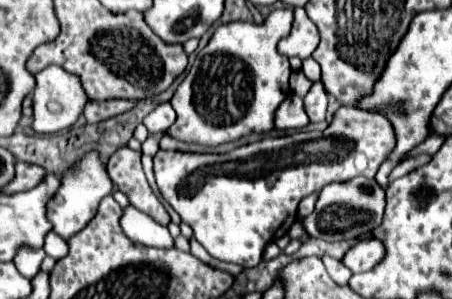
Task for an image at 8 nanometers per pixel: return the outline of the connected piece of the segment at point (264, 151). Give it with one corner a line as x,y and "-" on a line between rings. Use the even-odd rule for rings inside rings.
340,107
324,131
266,137
228,153
158,151
154,173
162,197
194,231
194,239
218,261
256,267
268,243
296,223
298,203
332,181
358,175
372,179
394,147
388,119
354,107
-
240,165
244,167
240,173

